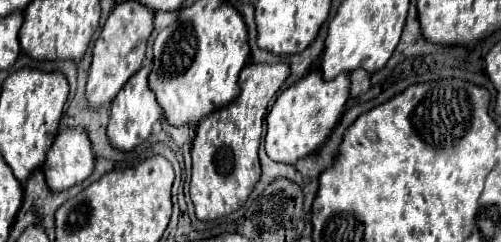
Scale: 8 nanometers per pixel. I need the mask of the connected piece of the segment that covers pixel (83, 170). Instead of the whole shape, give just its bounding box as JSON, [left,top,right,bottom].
[43,129,95,191]

